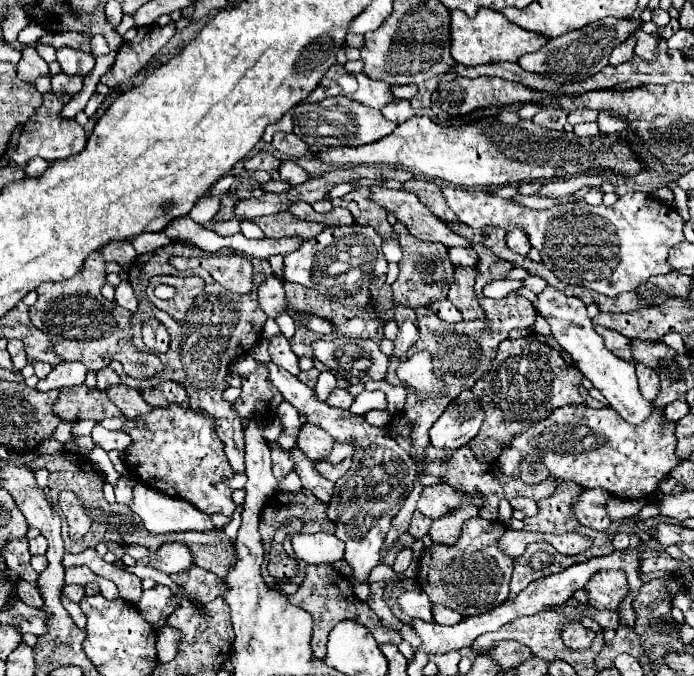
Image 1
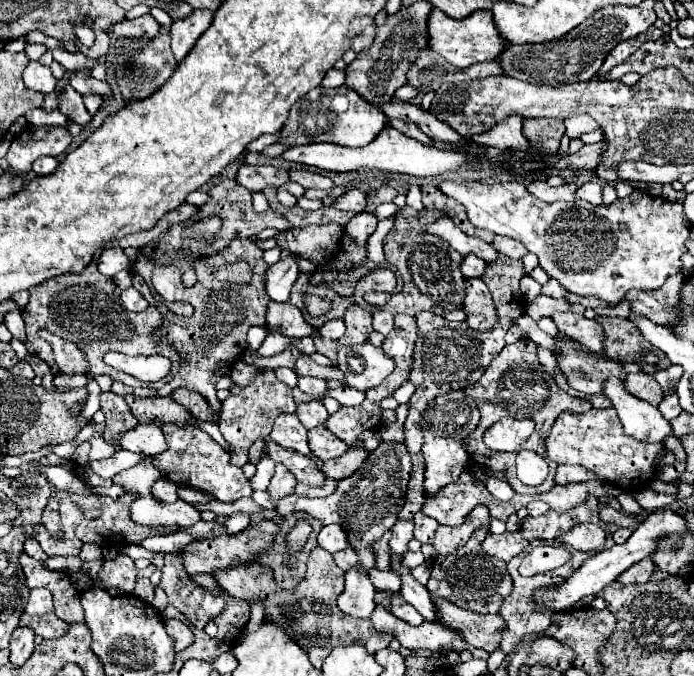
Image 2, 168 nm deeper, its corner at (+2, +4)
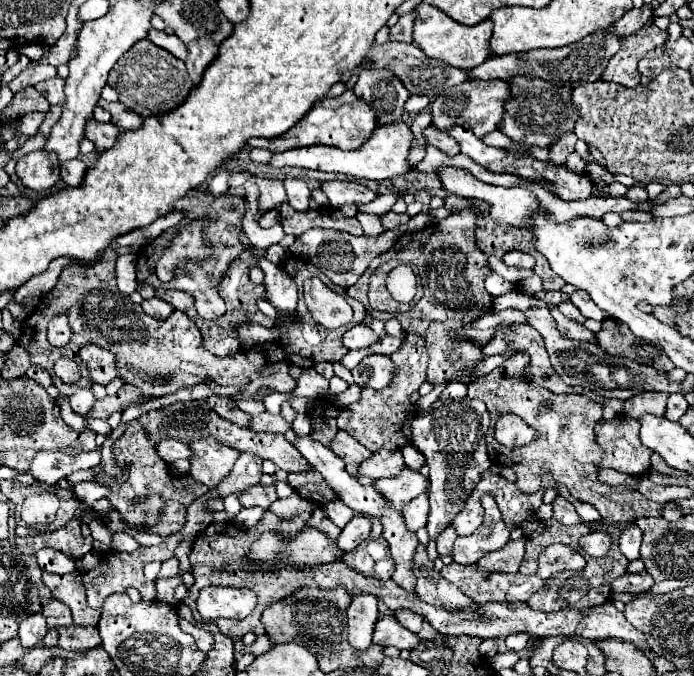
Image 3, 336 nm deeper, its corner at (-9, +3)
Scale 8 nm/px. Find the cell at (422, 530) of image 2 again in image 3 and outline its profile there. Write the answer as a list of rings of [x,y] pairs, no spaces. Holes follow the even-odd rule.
[[[448,525],[438,537],[436,537],[436,547],[438,547],[438,553],[440,555],[452,555],[452,543],[456,539],[456,531],[452,529],[452,525]]]

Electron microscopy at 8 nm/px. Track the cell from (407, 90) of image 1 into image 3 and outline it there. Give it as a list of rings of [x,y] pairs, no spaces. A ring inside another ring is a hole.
[[[410,95],[404,109],[410,113],[410,115],[416,115],[420,111],[424,111],[426,107],[430,105],[430,99],[428,97],[422,97],[422,95]]]

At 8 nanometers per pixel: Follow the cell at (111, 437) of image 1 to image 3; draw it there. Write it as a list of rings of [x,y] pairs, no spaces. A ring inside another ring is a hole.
[[[160,439],[156,445],[154,445],[156,453],[164,459],[164,461],[174,461],[174,459],[188,459],[190,457],[190,449],[188,445],[176,441],[176,439]]]

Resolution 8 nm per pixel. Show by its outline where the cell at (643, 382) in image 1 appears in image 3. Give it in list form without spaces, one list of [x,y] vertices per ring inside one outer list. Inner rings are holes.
[[[644,391],[638,393],[630,399],[624,401],[624,413],[640,419],[640,415],[644,413],[652,413],[652,415],[664,415],[666,411],[666,401],[668,401],[668,393],[662,391]]]

